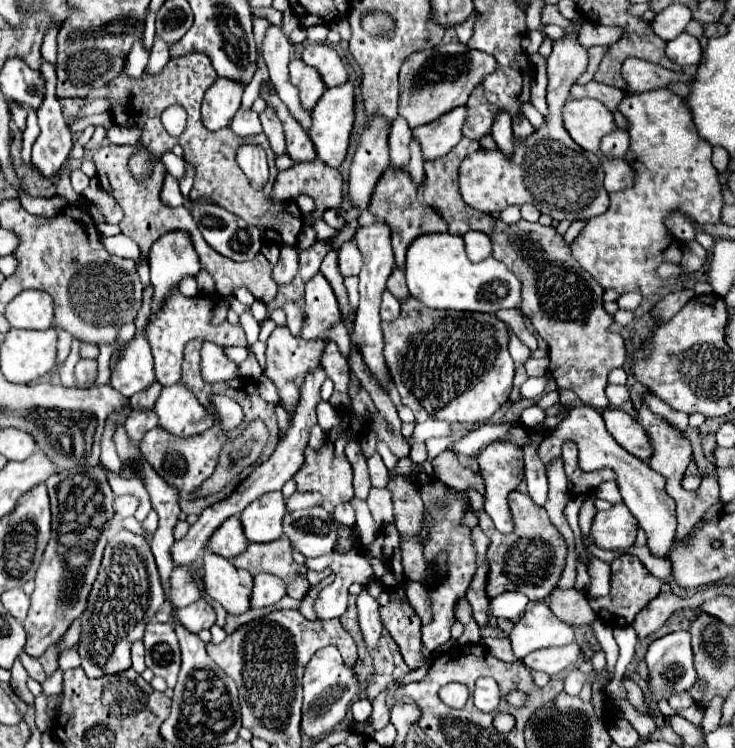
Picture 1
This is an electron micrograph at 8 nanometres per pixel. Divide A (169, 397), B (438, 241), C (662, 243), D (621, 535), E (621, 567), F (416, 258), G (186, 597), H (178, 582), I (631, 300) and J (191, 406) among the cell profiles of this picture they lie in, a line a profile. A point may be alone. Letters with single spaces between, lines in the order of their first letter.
A J
B F
C
D
E
G H
I

